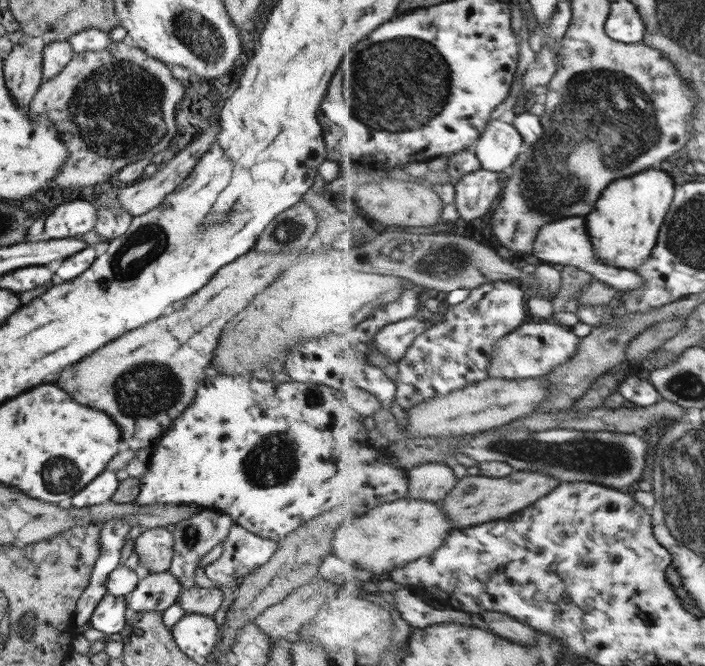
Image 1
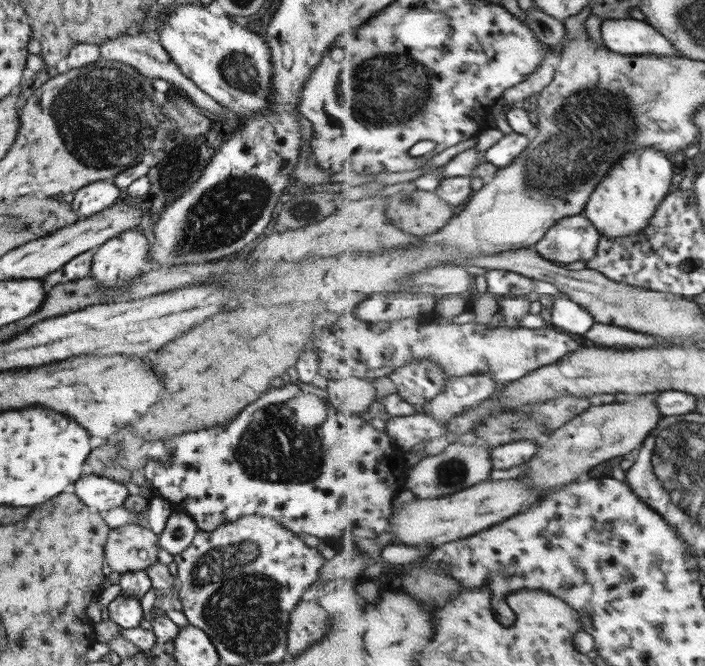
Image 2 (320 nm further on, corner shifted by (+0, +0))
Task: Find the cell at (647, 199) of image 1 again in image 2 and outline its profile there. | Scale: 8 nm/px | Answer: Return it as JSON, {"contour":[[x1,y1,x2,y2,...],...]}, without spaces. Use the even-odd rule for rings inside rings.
{"contour":[[647,147,638,151,627,153,620,161,617,161,616,165,607,173,605,182,601,181,597,185,597,188,595,188,593,194,590,196,590,201,587,203,583,214,600,230,601,234,607,235,608,237,619,238,629,235,640,235,651,224,652,218,657,216,657,212,659,208,661,208,662,202,666,200,673,190,675,190,673,185,673,174,675,174,675,172,673,172,673,162,667,158,665,151,659,150,657,147]]}

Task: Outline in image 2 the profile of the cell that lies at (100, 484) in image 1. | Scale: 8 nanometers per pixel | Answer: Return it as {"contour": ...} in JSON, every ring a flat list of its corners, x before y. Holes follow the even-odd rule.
{"contour":[[99,475,97,476,87,476,85,478,79,478,75,482,74,486,75,496,85,505,88,506,90,510,103,514,104,511,111,508,117,508,117,506,122,506,125,498,128,497,127,489,125,486,119,483,119,481,103,478]]}

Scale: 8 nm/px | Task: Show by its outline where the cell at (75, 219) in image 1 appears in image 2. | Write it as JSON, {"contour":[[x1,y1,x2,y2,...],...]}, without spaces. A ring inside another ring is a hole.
{"contour":[[112,179,95,181,74,192,70,207,80,218,85,218,113,205,115,199,121,195,122,190,113,184]]}

